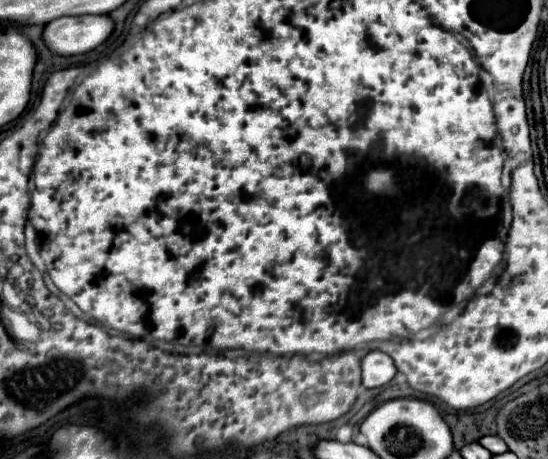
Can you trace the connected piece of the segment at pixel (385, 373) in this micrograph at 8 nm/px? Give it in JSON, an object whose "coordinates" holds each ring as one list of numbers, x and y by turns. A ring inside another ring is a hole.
{"coordinates":[[370,351,362,359,362,385,372,387,384,387,392,381,396,375,396,365,390,355,382,351]]}

